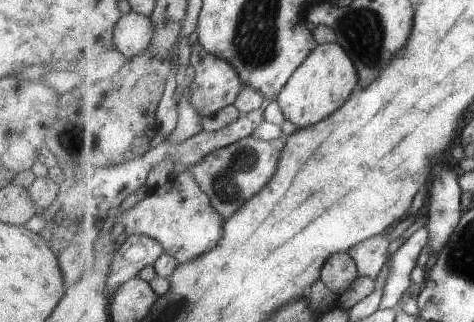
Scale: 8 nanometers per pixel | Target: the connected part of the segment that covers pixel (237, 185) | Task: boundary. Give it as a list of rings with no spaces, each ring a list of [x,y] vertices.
[[[288,119],[279,128],[282,136],[275,140],[263,141],[247,137],[213,151],[197,164],[188,166],[187,169],[191,174],[195,174],[195,180],[201,184],[201,188],[209,194],[214,210],[217,210],[224,219],[229,220],[233,214],[237,214],[247,204],[247,201],[267,186],[271,176],[277,172],[283,146],[287,144],[287,137],[298,130],[296,124],[291,123]]]

